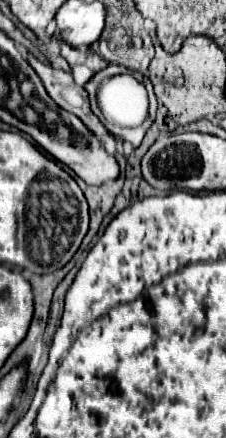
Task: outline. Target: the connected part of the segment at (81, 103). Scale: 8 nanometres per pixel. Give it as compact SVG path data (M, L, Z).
M31 54L27 56L27 60L29 60L29 64L35 68L37 76L43 80L49 96L59 104L59 108L75 114L97 138L103 138L103 136L117 138L117 136L113 136L111 132L107 132L107 128L105 128L105 126L97 120L97 116L91 112L87 92L73 82L73 76L71 76L69 72L55 70L55 68L51 68L49 64L41 64L41 62L39 62L37 58L33 58Z

